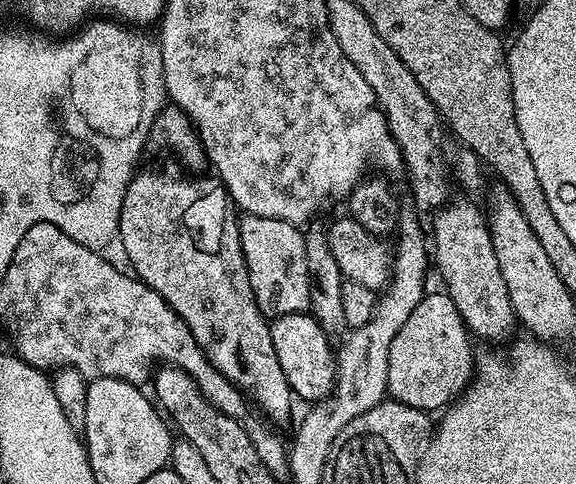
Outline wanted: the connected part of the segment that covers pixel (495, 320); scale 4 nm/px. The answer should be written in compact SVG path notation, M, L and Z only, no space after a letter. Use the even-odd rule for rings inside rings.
M453 201L433 214L433 264L436 269L438 265L438 273L446 284L443 285L445 292L456 303L471 334L486 341L502 341L513 331L516 318L504 275L500 275L496 247L492 247L487 214L483 210L481 213L470 201Z

